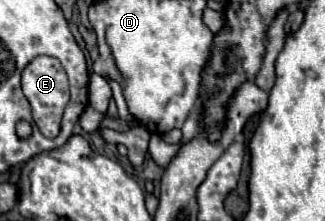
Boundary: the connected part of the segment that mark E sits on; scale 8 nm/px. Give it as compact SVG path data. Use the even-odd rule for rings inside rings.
M37 56L23 70L21 86L23 86L23 94L31 102L33 120L35 120L39 132L47 134L47 136L57 136L59 130L61 130L59 120L63 118L63 110L65 110L65 106L69 102L69 84L67 84L67 74L65 74L61 62L57 58L51 58L51 56ZM43 120L47 120L47 122L43 124Z

